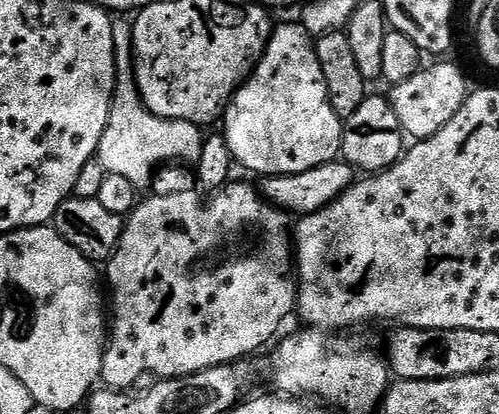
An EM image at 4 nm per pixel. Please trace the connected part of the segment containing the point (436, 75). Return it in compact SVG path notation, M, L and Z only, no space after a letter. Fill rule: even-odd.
M439 60L436 66L420 68L409 80L401 80L390 87L389 101L393 112L397 114L397 120L401 124L404 135L412 139L422 140L441 132L453 116L461 108L461 104L466 100L469 87L467 87L467 78L451 62Z

